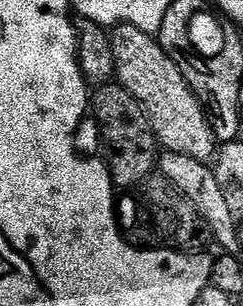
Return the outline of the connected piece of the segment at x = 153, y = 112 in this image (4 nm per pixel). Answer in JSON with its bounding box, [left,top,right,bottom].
[111,23,218,161]

